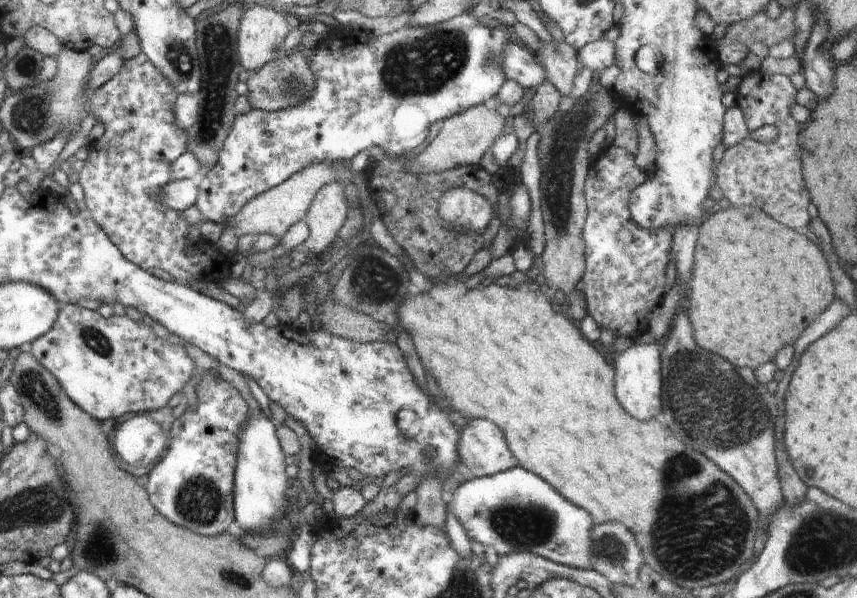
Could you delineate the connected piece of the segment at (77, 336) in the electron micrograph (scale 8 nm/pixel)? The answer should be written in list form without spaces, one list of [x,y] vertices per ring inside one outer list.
[[[71,303],[60,306],[59,318],[55,322],[55,326],[52,326],[52,329],[48,330],[48,333],[45,333],[43,337],[40,337],[30,346],[30,353],[59,380],[60,386],[63,387],[63,390],[72,402],[78,404],[92,418],[98,418],[99,421],[113,419],[115,422],[121,422],[127,416],[142,414],[143,412],[150,414],[156,410],[160,410],[160,408],[164,408],[174,394],[181,392],[188,382],[193,382],[192,371],[195,368],[195,362],[187,354],[182,341],[173,338],[159,338],[148,324],[135,321],[126,314],[124,316],[111,314],[109,317],[104,318],[96,310],[89,310],[87,307],[80,307]]]

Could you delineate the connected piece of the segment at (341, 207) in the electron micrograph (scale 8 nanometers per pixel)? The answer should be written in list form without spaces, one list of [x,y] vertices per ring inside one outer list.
[[[340,182],[322,186],[303,221],[308,226],[308,238],[300,246],[305,252],[322,255],[336,241],[348,217],[346,196]]]

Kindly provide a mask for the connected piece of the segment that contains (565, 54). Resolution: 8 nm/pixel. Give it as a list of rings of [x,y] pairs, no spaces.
[[[539,39],[535,55],[540,58],[546,79],[558,88],[560,95],[570,94],[574,77],[582,68],[577,51],[564,42]]]

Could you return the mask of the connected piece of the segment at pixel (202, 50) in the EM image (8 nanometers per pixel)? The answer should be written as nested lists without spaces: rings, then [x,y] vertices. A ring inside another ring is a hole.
[[[232,1],[231,5],[226,6],[224,10],[195,22],[202,85],[199,91],[198,116],[195,122],[187,128],[188,140],[184,146],[186,146],[186,152],[192,152],[198,158],[203,172],[210,170],[218,162],[224,140],[230,133],[237,116],[234,108],[239,97],[236,86],[239,83],[238,76],[244,70],[237,54],[238,26],[242,12],[241,2]]]

